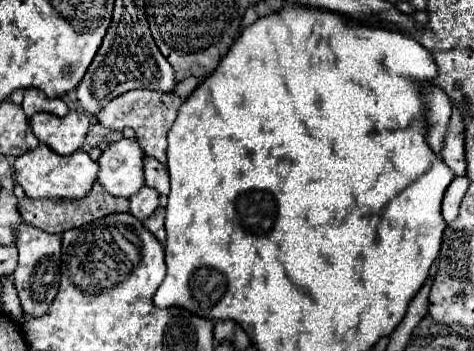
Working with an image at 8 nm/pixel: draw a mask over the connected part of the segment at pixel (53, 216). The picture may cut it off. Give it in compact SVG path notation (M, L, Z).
M95 183L93 189L87 193L87 197L83 197L83 201L71 201L71 205L59 205L59 201L31 201L29 197L23 197L17 207L19 207L21 217L27 223L31 223L33 227L43 229L47 233L59 233L61 235L67 229L87 225L87 223L91 223L95 219L101 219L109 213L127 213L129 211L129 199L113 197L99 183Z

